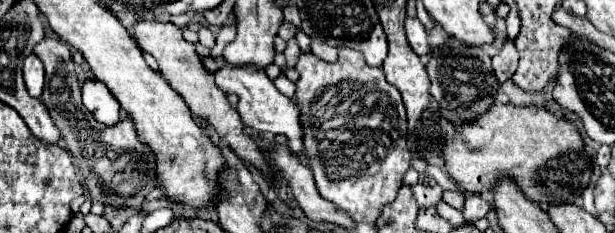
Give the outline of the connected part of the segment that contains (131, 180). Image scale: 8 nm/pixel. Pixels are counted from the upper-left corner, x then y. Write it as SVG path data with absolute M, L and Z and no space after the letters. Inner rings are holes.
M46 37L34 47L34 55L44 63L46 85L42 103L46 105L54 125L60 131L60 141L76 159L76 167L82 173L92 201L100 201L104 207L116 205L116 209L134 211L146 201L146 195L160 187L156 173L156 157L152 149L138 137L134 121L130 117L120 119L116 125L102 125L92 119L80 99L80 83L74 73L74 61L68 45L58 37Z

